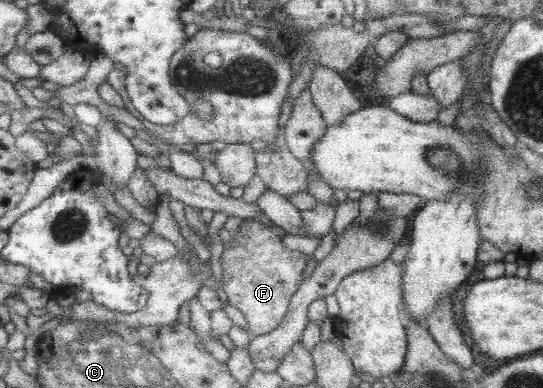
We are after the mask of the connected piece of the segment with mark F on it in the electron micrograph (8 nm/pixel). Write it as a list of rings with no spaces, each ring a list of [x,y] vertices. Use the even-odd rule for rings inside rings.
[[[243,219],[238,235],[222,256],[224,289],[230,304],[242,312],[251,336],[268,334],[287,316],[291,298],[299,289],[309,256],[286,249],[282,237],[254,219]]]

